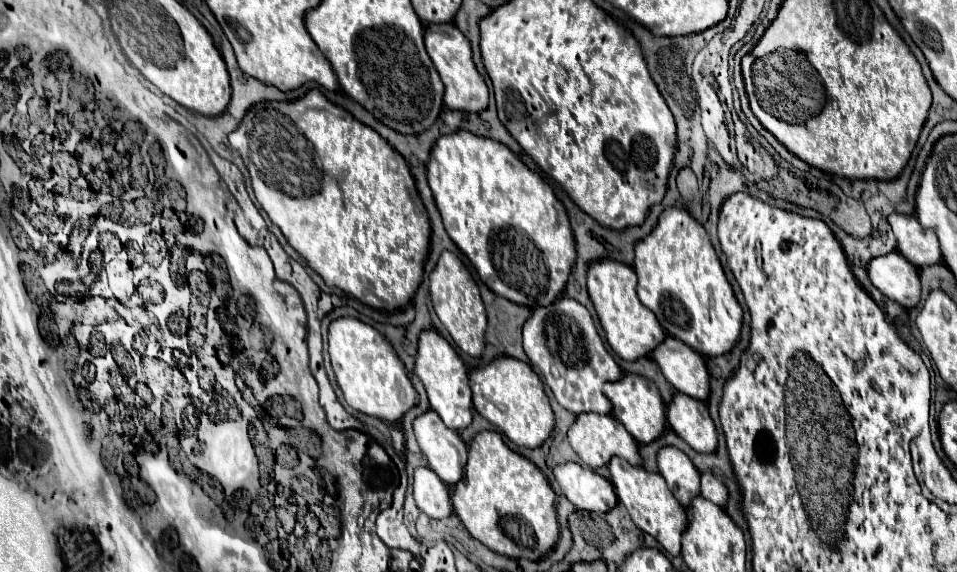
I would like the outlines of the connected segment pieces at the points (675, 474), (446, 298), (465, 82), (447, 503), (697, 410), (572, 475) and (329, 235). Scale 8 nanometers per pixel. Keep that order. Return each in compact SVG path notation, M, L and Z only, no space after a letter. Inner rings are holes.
M663 447L657 455L659 473L665 477L669 491L683 505L689 507L691 499L699 495L699 471L689 463L683 451L677 447Z
M445 251L445 255L441 255L441 259L437 261L437 267L431 271L429 279L431 279L429 293L431 293L431 301L433 301L433 309L437 317L441 319L445 329L451 333L457 347L461 347L467 355L481 357L481 351L485 347L487 315L485 315L479 287L473 281L471 273L467 271L467 267L461 263L457 255L453 255L451 251Z
M443 23L443 25L429 25L425 29L425 47L427 53L445 85L445 95L443 103L449 109L457 111L469 111L469 113L479 113L481 109L487 107L487 85L481 79L481 75L475 69L473 57L471 57L471 45L467 37L453 25L453 23Z
M429 467L415 469L413 495L417 507L433 519L443 519L453 511L449 487Z
M675 393L667 407L667 421L681 439L685 439L695 451L715 451L717 433L703 401Z
M561 463L553 469L563 495L583 511L607 513L617 505L611 481L579 463Z
M311 89L309 93L305 93L301 99L293 101L293 103L257 103L257 107L251 107L245 113L241 127L237 127L237 131L233 131L233 135L229 135L229 143L243 157L243 163L247 165L249 175L251 175L253 193L255 193L259 205L263 207L263 211L269 215L271 223L281 229L281 233L285 235L289 245L307 261L307 265L313 271L317 271L323 277L323 281L327 285L339 287L341 291L357 297L361 303L381 309L381 311L395 311L395 309L401 309L411 303L411 299L421 283L421 277L423 277L423 261L425 261L425 255L429 249L431 227L429 227L427 211L419 199L415 181L409 173L405 159L385 139L381 139L381 135L375 129L363 125L349 111L331 103L319 89Z

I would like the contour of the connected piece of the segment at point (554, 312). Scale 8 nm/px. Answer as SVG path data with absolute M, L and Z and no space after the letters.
M561 297L549 307L537 307L523 325L523 349L533 367L543 375L557 403L571 413L611 413L603 395L607 381L617 381L621 369L605 349L589 311L571 297Z

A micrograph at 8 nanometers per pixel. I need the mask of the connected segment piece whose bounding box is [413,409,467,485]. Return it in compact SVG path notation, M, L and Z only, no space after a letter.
M427 411L413 421L413 431L429 467L447 483L455 485L463 477L467 463L467 445L459 433L445 427L435 411Z

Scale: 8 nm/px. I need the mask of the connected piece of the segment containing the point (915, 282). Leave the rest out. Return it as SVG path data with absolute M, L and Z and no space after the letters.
M899 251L871 259L867 277L887 299L903 305L905 309L911 309L919 303L919 271Z

